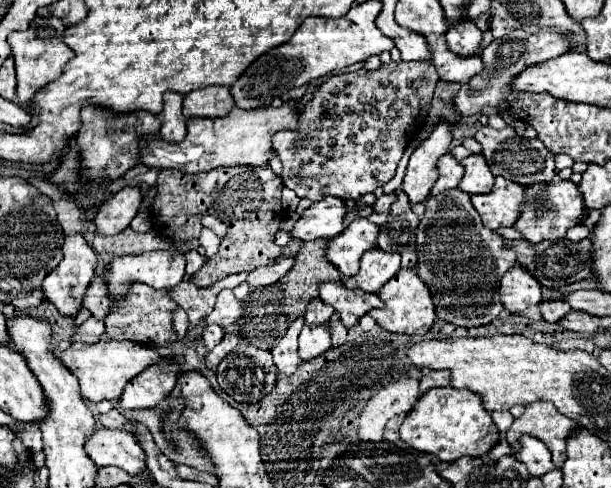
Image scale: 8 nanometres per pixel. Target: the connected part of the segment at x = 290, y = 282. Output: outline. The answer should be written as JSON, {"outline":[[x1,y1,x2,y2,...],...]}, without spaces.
{"outline":[[315,239,315,241,307,241,303,243,303,247,299,249,297,257,295,257,295,267,291,269,291,273,287,273,277,285,271,287,263,287,251,291,243,301,243,311,237,319,237,335,243,337,249,345,255,345,259,349,273,349,275,341,279,341,279,337,283,337,283,333,289,329,289,325,297,319,305,315,305,307,311,299,319,297,319,285,323,281,335,281,339,283,341,275,337,273,337,269,325,259,325,249,327,249,327,241,325,239]]}

